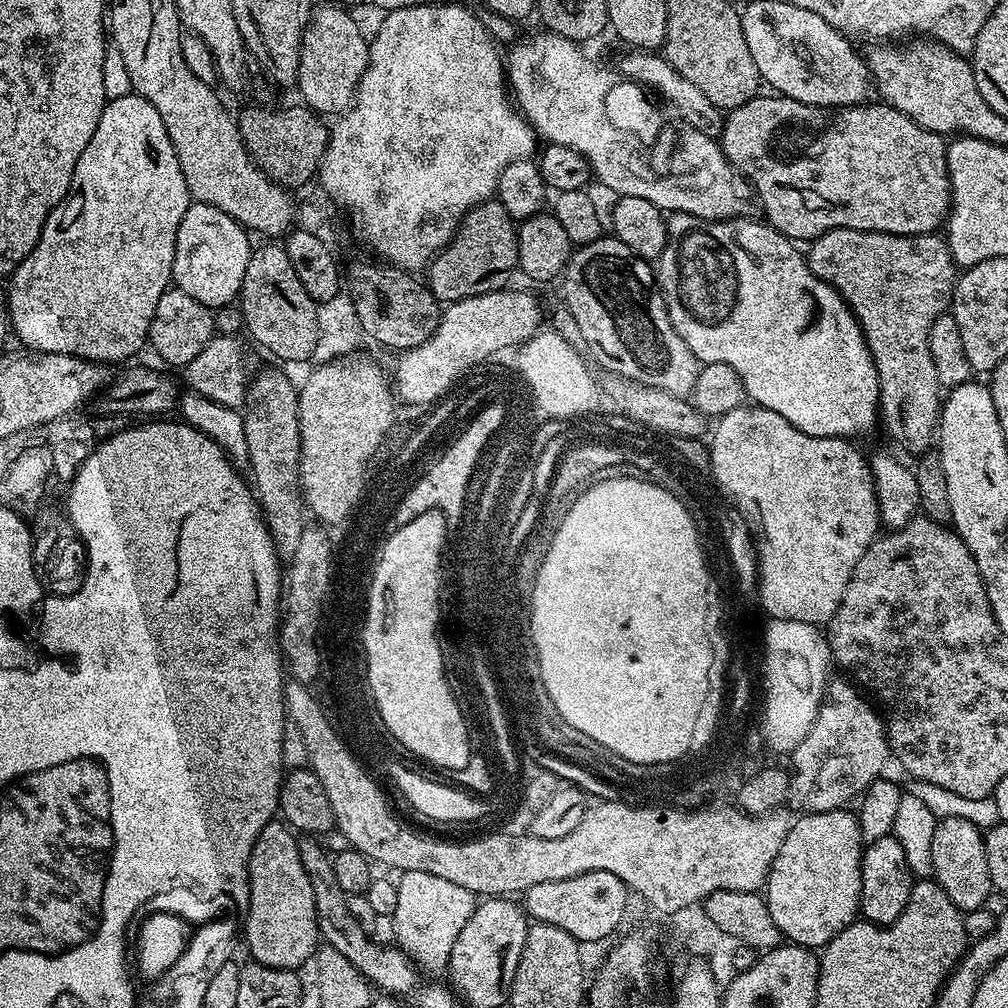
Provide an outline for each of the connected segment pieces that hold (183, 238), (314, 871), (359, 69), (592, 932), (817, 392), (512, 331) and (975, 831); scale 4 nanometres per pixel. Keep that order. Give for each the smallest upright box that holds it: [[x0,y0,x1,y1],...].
[[172,203,254,310],[299,838,418,996],[296,6,369,116],[522,870,630,946],[654,212,880,438],[391,292,541,406],[931,818,994,913]]

